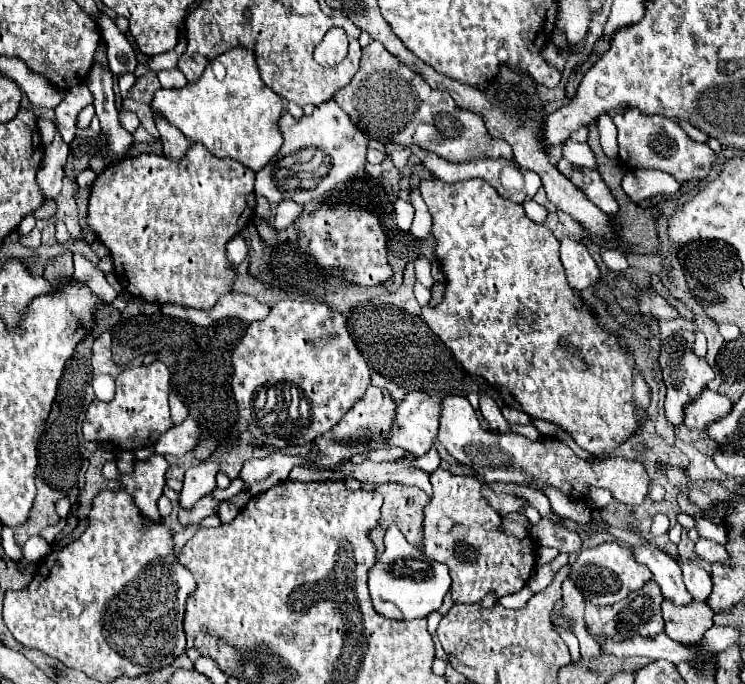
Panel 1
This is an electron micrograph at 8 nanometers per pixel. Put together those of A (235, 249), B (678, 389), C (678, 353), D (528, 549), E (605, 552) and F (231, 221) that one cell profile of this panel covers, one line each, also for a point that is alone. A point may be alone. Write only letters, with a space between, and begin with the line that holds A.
A
B C
D
E
F

